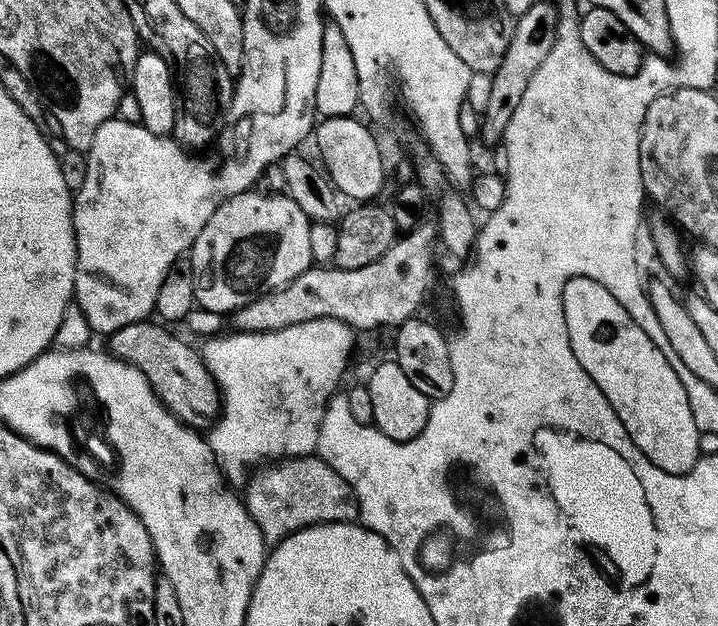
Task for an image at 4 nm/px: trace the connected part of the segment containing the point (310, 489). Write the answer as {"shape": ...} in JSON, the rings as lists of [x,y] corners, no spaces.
{"shape":[[[315,454],[284,458],[253,471],[244,490],[242,499],[248,505],[248,513],[254,518],[264,543],[268,546],[275,546],[290,534],[303,528],[311,528],[313,524],[347,524],[355,521],[358,516],[356,495],[352,493],[352,488],[328,463]]]}

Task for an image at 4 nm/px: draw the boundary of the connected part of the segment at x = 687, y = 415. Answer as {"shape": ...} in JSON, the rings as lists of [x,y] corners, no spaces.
{"shape":[[[590,276],[570,278],[562,290],[562,314],[566,318],[566,334],[570,338],[570,350],[574,350],[574,358],[582,365],[582,370],[592,379],[592,384],[602,390],[604,400],[610,402],[614,414],[626,426],[626,434],[646,454],[658,470],[666,470],[675,476],[686,474],[700,459],[699,426],[694,422],[694,414],[690,410],[690,398],[686,398],[686,390],[682,382],[678,382],[678,374],[674,374],[674,366],[666,362],[662,350],[654,346],[652,336],[647,336],[630,318],[628,308],[621,297],[612,292],[607,284],[600,284]]]}

